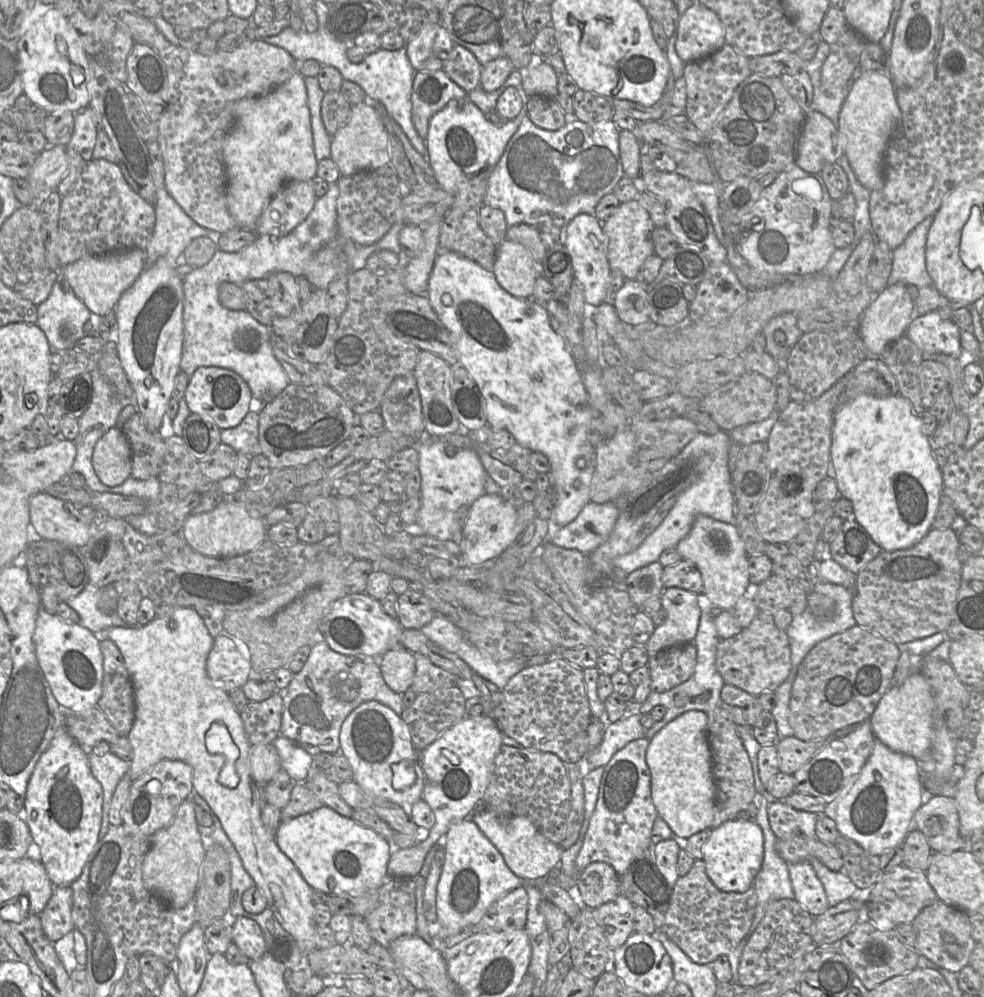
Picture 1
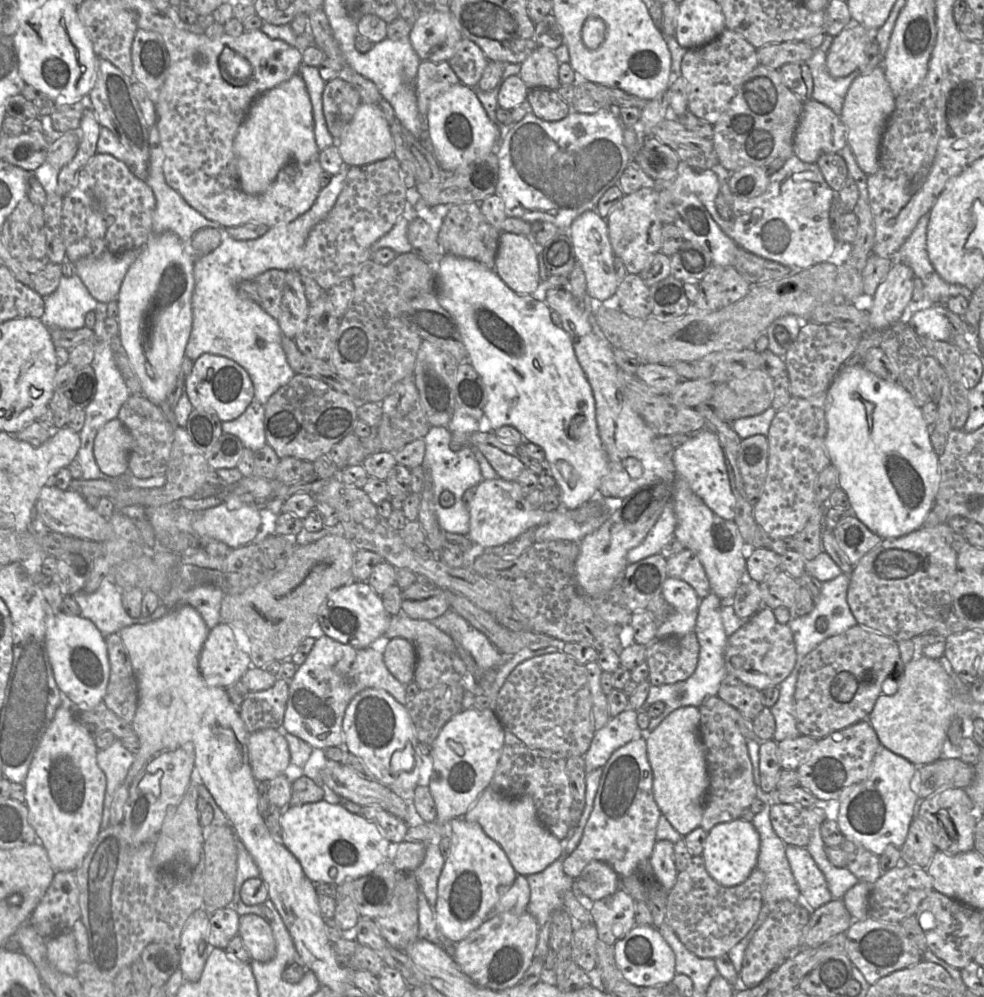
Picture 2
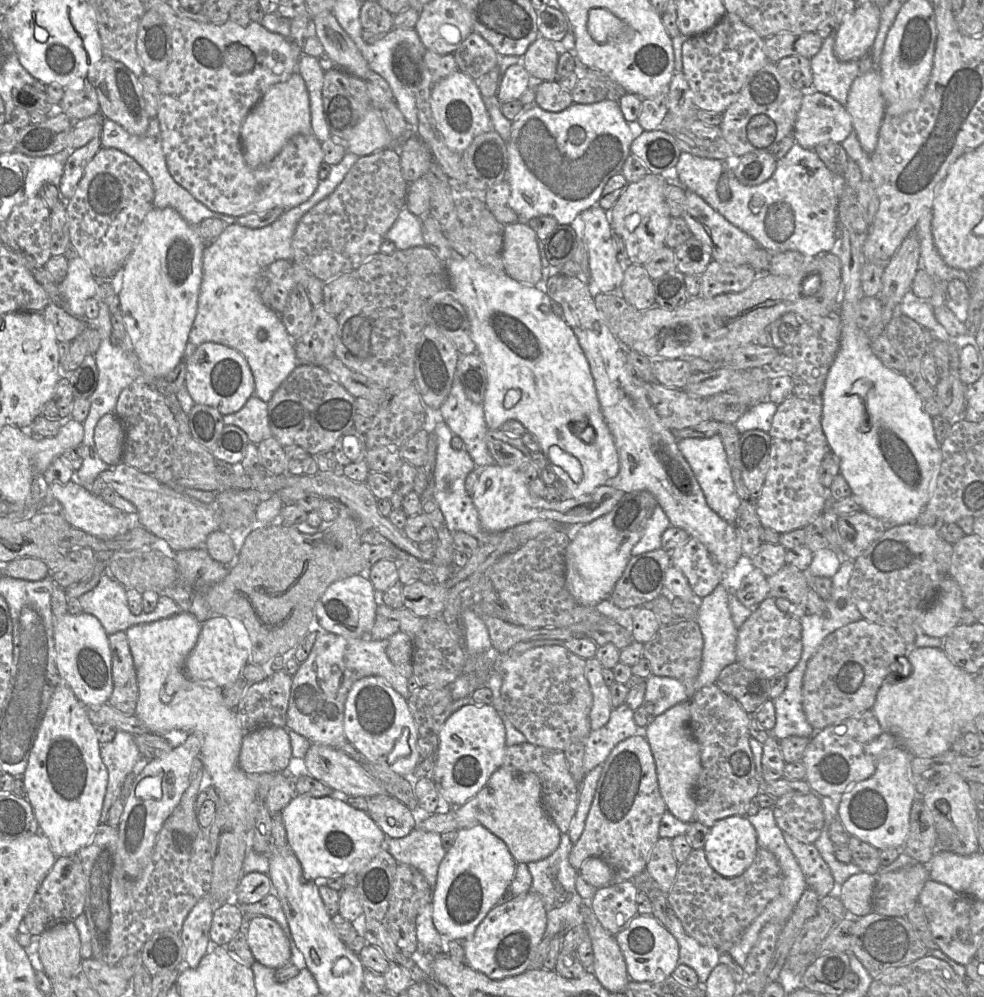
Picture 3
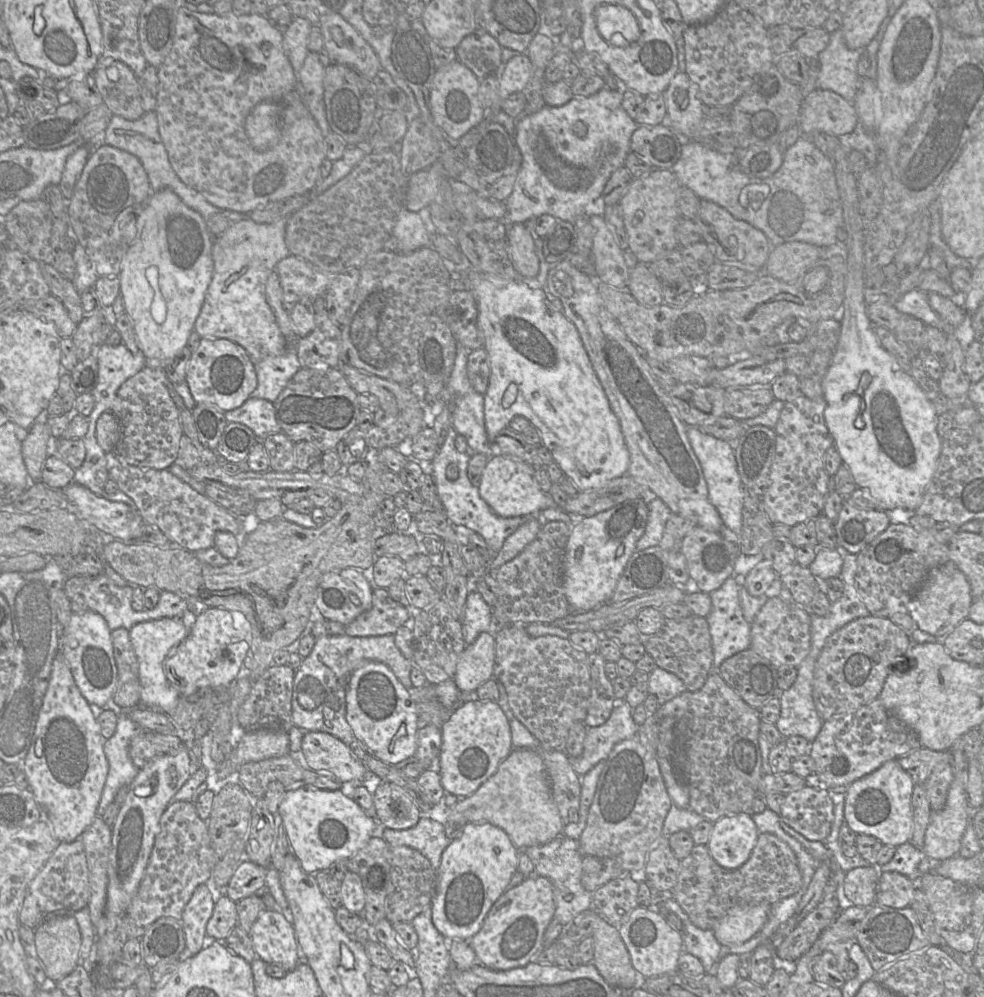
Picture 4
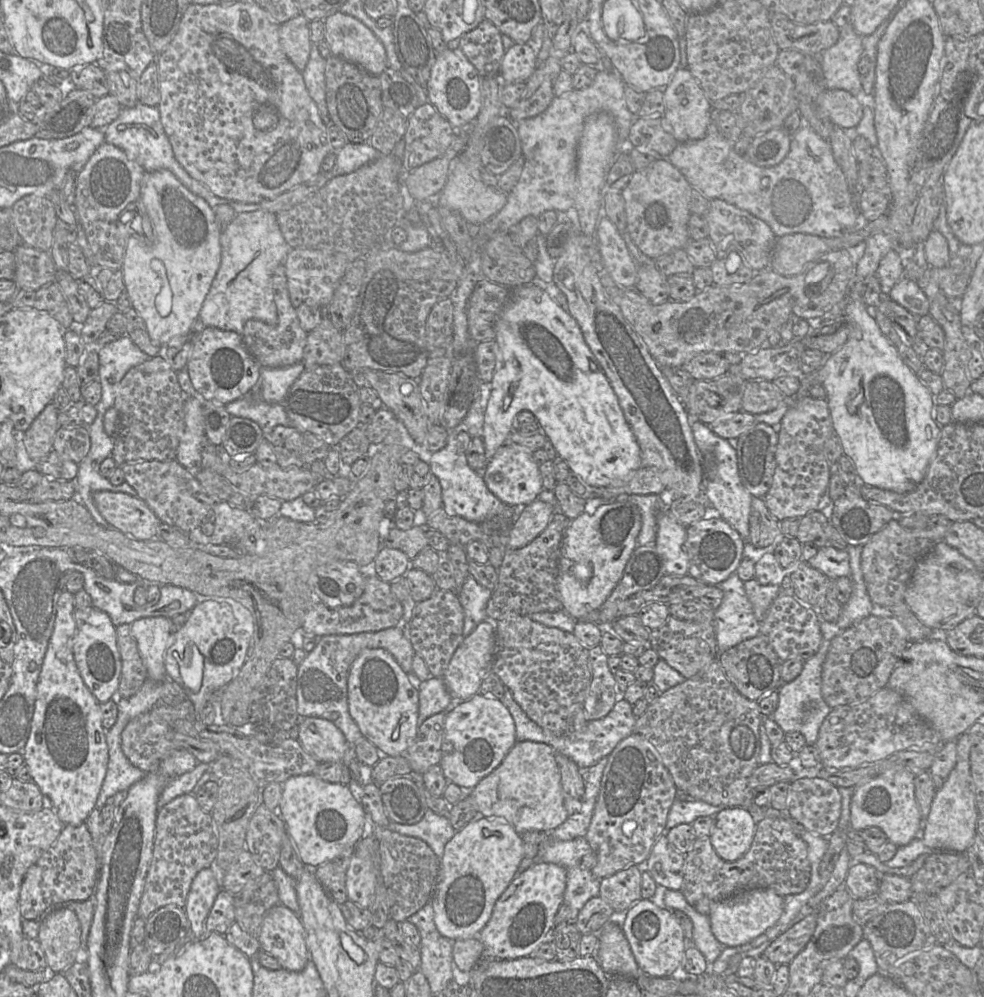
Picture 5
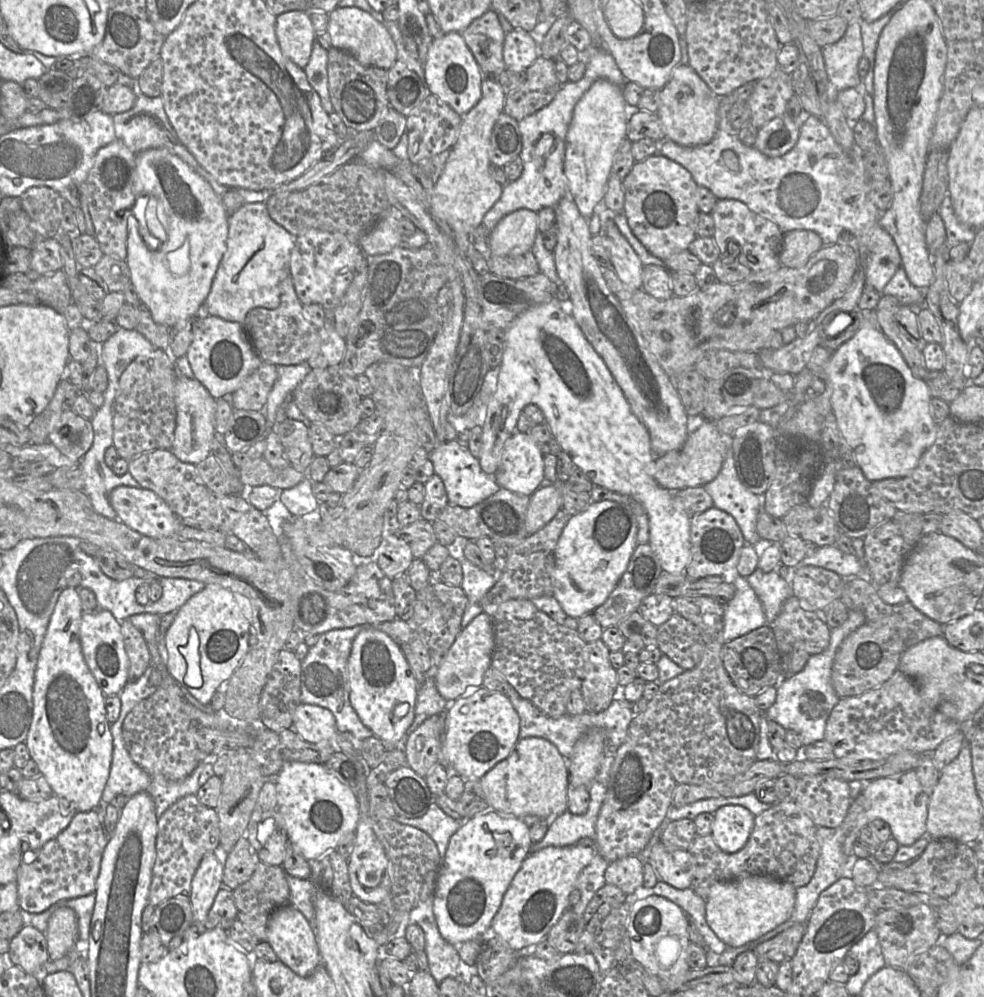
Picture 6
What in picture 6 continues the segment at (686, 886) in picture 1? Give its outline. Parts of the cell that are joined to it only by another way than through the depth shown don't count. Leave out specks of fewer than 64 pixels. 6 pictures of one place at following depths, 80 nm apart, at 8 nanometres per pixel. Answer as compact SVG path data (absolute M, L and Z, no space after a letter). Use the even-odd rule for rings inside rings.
M789 801L776 802L769 809L755 816L754 827L746 845L735 853L722 851L711 834L705 836L697 835L689 849L687 849L693 859L693 880L690 888L706 901L713 884L749 875L771 876L785 881L795 888L805 886L814 874L820 854L816 831L817 826L805 812L794 801Z

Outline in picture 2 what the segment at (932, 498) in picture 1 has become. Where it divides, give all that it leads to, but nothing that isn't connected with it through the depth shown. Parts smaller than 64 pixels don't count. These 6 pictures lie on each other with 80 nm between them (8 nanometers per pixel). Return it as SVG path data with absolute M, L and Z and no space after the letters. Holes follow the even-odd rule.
M861 362L847 363L837 373L827 389L826 423L827 432L825 444L831 464L838 471L838 486L847 494L852 511L867 528L877 534L881 539L897 538L920 529L935 504L935 497L941 479L939 469L939 456L935 453L930 440L930 426L923 418L922 410L912 399L909 392L898 382L884 380L866 370Z

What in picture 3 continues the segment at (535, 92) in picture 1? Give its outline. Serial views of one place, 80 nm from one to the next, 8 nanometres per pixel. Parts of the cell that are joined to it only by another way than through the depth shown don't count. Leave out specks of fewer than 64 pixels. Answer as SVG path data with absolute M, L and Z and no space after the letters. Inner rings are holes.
M539 36L523 56L523 65L533 81L557 81L559 53L553 41Z

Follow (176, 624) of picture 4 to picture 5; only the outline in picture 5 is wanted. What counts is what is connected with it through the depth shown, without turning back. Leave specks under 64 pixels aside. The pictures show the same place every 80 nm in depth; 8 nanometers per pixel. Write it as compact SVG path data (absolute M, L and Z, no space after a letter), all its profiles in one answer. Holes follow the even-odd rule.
M144 617L134 621L130 626L147 669L147 679L155 682L164 681L168 677L165 670L165 652L175 632L172 618Z

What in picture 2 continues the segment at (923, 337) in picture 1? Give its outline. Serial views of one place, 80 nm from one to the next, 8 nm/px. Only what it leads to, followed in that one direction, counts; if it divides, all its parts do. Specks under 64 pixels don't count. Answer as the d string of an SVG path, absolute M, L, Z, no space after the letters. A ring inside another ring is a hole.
M935 307L916 311L909 322L919 337L937 341L951 341L953 328L949 319Z

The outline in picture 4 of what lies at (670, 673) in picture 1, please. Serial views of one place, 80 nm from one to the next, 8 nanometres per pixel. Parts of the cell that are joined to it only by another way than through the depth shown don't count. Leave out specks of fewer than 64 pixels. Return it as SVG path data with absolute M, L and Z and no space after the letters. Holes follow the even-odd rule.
M692 615L686 618L666 619L655 634L643 640L645 652L655 661L656 666L679 677L690 692L698 691L704 685L707 676L713 671L713 648L708 622L705 617Z

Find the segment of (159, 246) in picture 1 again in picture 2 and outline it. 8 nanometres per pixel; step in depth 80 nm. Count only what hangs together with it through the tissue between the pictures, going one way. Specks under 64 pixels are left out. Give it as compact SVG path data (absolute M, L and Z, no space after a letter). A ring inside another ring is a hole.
M153 124L153 126L150 128L149 150L150 158L147 182L153 190L156 200L156 206L153 215L153 234L173 232L185 243L187 247L187 243L196 231L201 228L212 227L217 229L221 228L222 240L223 235L225 235L227 232L227 229L222 227L219 223L205 218L202 214L193 209L177 191L175 191L166 183L163 172L164 152L161 146L157 124Z

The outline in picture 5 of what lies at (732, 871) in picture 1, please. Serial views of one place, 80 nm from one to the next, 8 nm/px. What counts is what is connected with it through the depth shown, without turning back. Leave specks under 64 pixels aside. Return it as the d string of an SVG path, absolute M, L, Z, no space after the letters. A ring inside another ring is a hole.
M724 808L713 819L710 840L718 856L728 862L743 857L755 835L752 815L745 808Z

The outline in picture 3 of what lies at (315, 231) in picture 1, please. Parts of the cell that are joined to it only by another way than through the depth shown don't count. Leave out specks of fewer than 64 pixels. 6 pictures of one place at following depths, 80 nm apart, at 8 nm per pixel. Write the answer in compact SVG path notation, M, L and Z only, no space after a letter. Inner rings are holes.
M347 152L340 163L331 166L328 177L319 182L308 200L286 211L271 225L253 229L237 223L229 224L219 239L205 248L197 312L188 343L198 347L203 343L213 342L239 352L252 372L254 395L266 403L299 362L294 340L287 333L280 315L261 300L257 282L275 261L293 260L292 240L298 222L339 186L359 158L356 154Z

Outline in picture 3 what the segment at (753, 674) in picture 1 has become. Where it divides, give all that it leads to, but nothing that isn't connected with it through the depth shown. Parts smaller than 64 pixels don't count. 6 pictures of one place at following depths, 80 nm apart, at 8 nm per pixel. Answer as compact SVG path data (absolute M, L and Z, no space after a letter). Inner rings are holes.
M768 596L764 599L738 628L736 661L761 677L770 680L778 675L787 675L799 662L801 654L802 626L800 618L780 611L774 598Z

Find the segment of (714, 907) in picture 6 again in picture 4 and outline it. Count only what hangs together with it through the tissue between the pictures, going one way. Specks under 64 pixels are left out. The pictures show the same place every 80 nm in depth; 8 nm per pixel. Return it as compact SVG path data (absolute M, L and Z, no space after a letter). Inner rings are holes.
M767 901L732 907L713 927L716 940L723 947L748 941L767 922L770 909L771 904Z

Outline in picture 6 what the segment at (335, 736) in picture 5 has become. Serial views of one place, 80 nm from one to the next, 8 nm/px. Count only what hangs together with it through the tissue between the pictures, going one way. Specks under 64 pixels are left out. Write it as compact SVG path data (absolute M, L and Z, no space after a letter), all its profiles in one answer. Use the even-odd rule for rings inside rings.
M300 703L294 711L293 728L304 740L331 740L338 732L332 712L324 707Z

